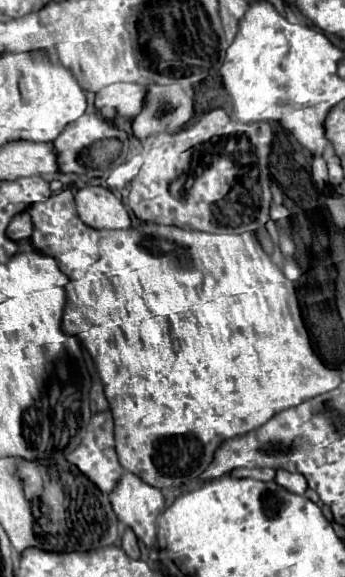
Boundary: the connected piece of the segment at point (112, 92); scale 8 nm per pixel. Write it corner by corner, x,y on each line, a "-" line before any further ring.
111,84
101,88
95,94
95,108
111,106
119,112
121,118
133,118
137,110
141,110
141,98
145,94
145,88
139,84

